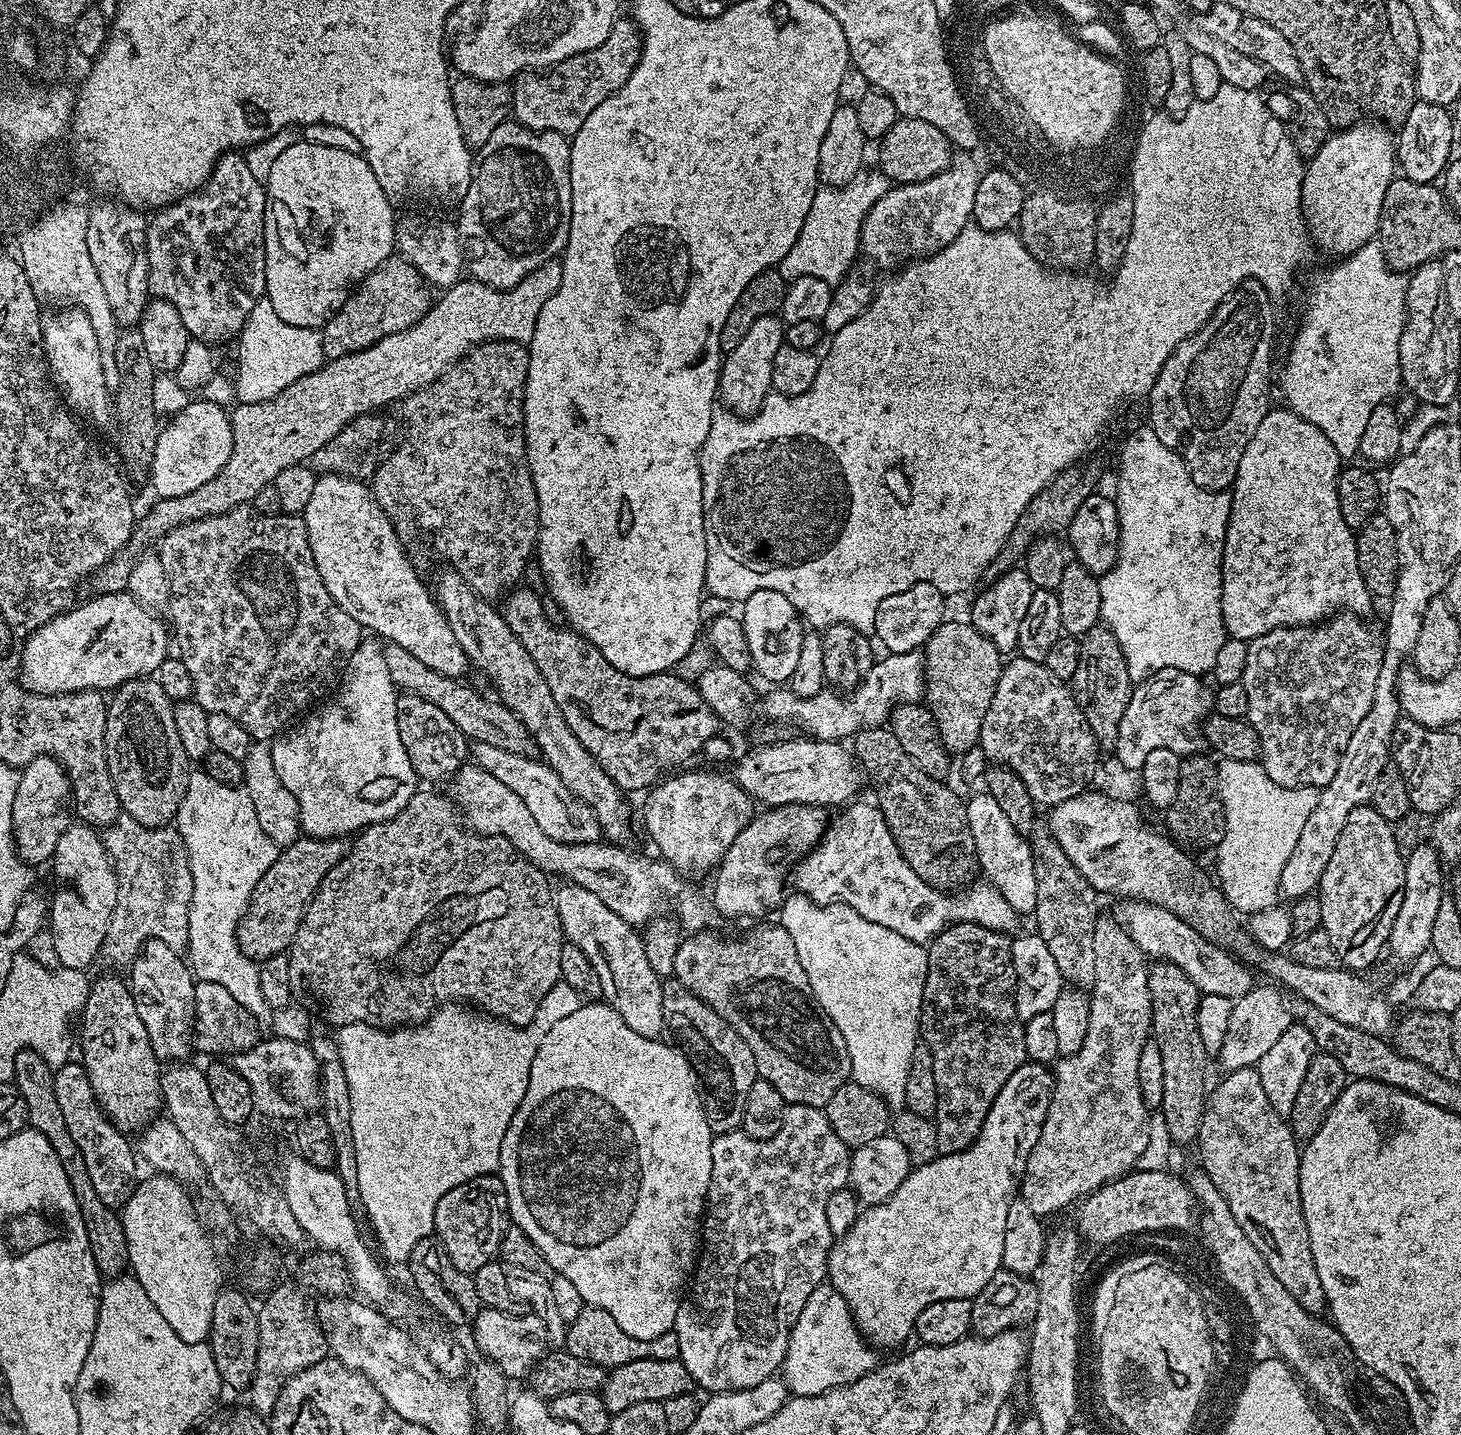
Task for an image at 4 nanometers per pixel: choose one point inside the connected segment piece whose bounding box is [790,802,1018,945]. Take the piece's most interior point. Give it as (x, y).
(856, 862)

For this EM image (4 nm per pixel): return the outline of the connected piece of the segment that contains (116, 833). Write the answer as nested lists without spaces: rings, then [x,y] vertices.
[[[121,814],[102,837],[105,850],[115,865],[117,878],[117,904],[113,908],[112,921],[109,923],[106,952],[114,959],[120,960],[124,952],[130,951],[131,948],[143,949],[147,940],[161,940],[166,942],[166,946],[177,950],[187,949],[194,878],[190,874],[184,839],[180,837],[179,832],[172,826],[147,828],[142,826],[142,822],[134,822],[134,818]]]

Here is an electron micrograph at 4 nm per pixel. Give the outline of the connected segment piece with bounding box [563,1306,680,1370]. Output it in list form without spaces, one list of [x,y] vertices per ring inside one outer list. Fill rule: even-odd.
[[[585,1306],[582,1314],[578,1314],[578,1318],[574,1318],[574,1322],[567,1325],[563,1347],[570,1354],[574,1354],[574,1358],[589,1360],[592,1364],[602,1366],[605,1370],[611,1370],[635,1360],[645,1360],[646,1358],[675,1360],[680,1355],[675,1331],[662,1334],[653,1340],[630,1338],[630,1334],[626,1334],[626,1330],[622,1330],[622,1326],[618,1326],[618,1322],[614,1322],[614,1318],[610,1318],[610,1314],[606,1314],[606,1310],[591,1306]]]

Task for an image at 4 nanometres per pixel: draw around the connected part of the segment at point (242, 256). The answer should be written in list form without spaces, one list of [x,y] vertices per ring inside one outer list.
[[[239,151],[227,152],[217,160],[212,167],[208,181],[198,189],[191,192],[189,196],[184,196],[173,204],[167,204],[165,208],[159,209],[155,213],[156,217],[148,220],[148,237],[146,238],[146,250],[148,251],[148,290],[155,299],[170,302],[174,310],[178,310],[178,315],[182,317],[182,326],[186,326],[189,337],[194,340],[202,340],[209,346],[217,346],[223,340],[239,337],[242,326],[254,310],[254,306],[265,295],[266,286],[266,258],[264,257],[264,211],[268,205],[268,193],[265,185],[255,179],[250,174],[250,169],[244,161],[243,155]]]

